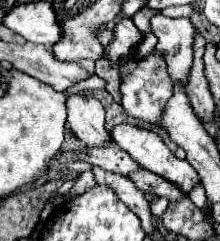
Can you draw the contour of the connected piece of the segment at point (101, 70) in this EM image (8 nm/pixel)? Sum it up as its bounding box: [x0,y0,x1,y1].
[95,58,122,102]

